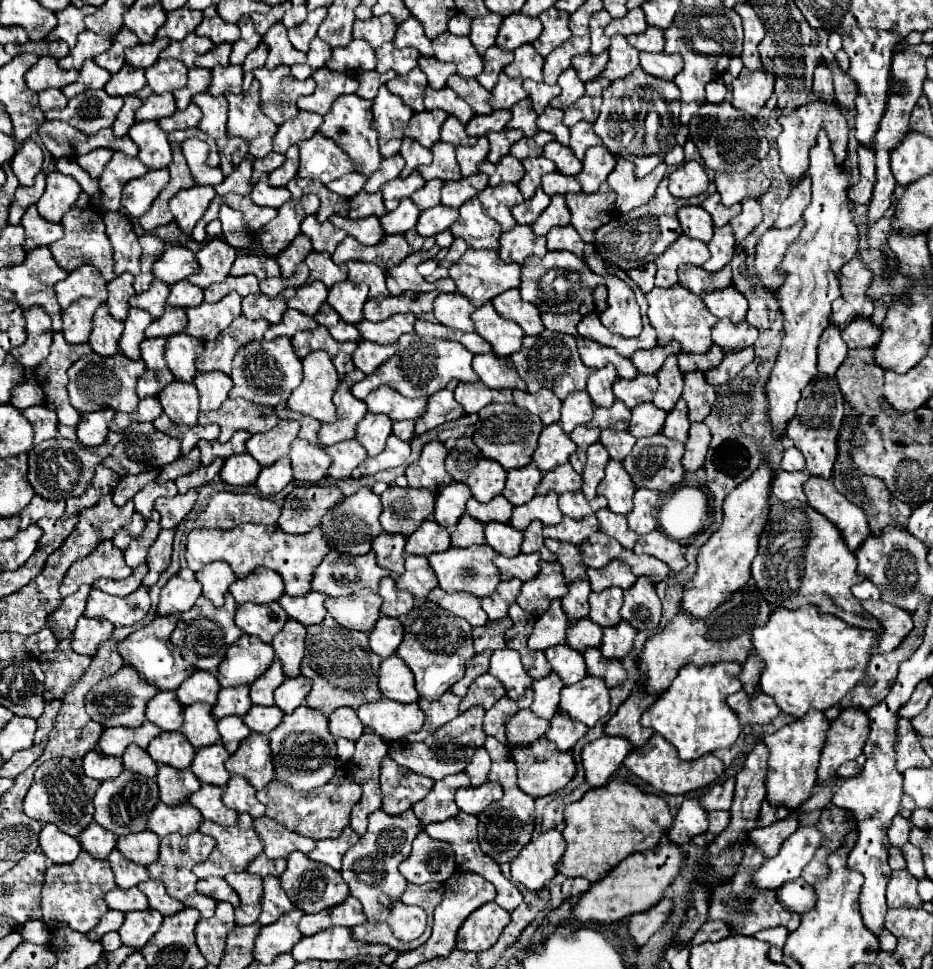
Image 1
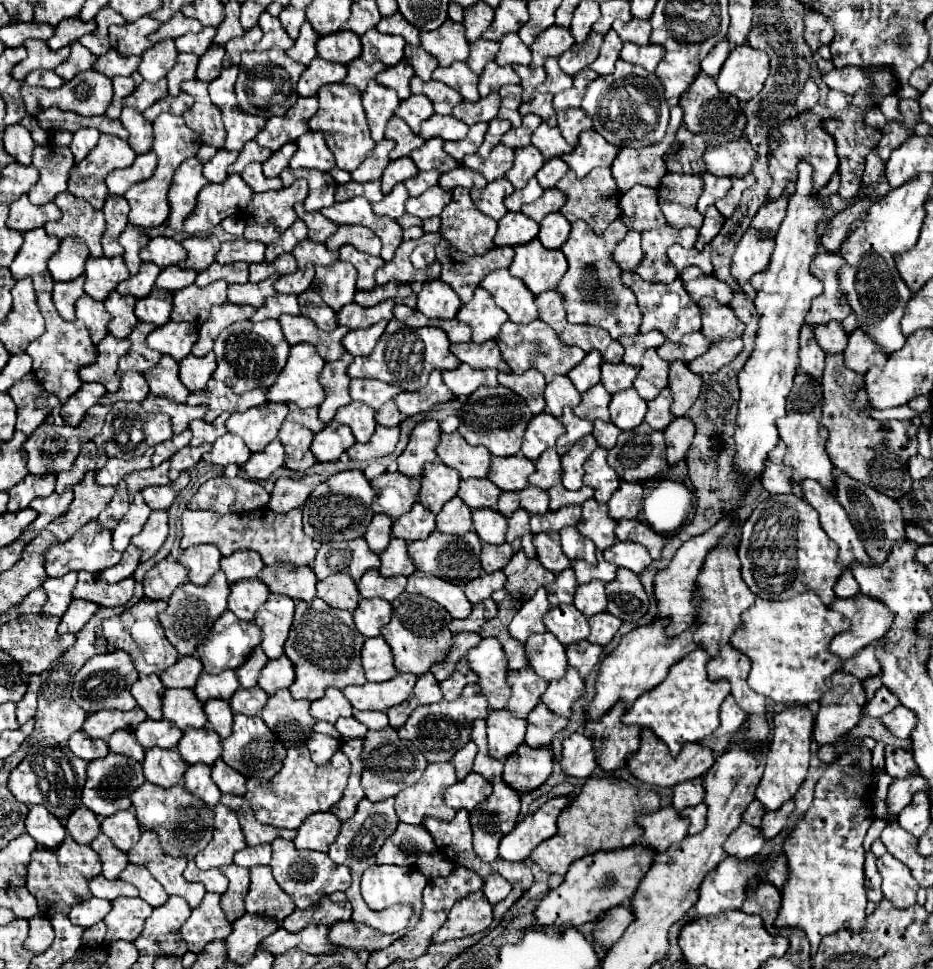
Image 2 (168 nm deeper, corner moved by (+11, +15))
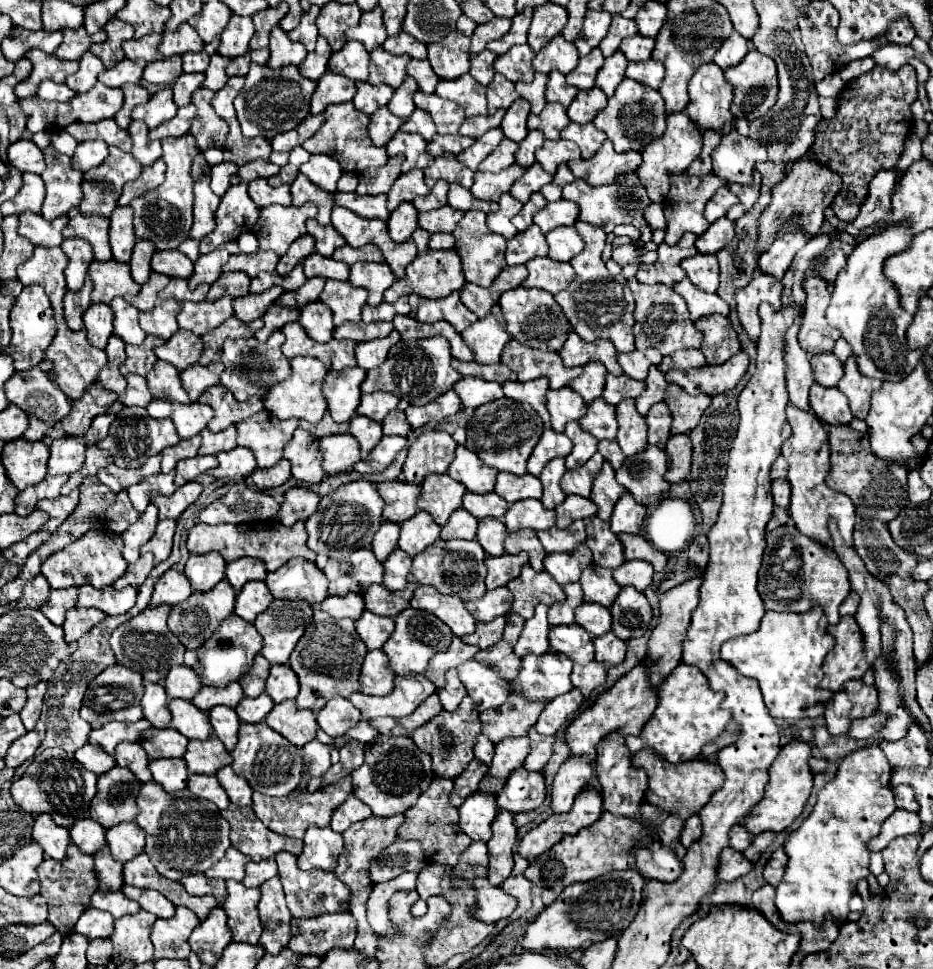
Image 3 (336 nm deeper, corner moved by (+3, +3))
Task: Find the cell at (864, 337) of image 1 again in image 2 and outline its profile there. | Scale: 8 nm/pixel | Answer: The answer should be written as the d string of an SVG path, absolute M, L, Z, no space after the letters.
M831 320L815 328L815 338L819 340L819 346L829 354L829 352L843 352L847 348L849 334L843 330L841 322Z

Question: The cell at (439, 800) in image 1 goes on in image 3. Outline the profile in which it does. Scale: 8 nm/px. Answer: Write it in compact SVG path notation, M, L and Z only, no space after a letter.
M435 778L429 784L427 792L423 792L423 796L419 796L417 804L411 806L405 812L405 822L397 830L397 836L401 840L417 840L417 842L421 842L427 862L437 862L437 864L447 864L447 866L455 866L459 856L461 856L461 852L471 844L471 838L467 834L463 834L459 830L459 826L457 826L459 814L449 802L451 788L453 788L453 780Z

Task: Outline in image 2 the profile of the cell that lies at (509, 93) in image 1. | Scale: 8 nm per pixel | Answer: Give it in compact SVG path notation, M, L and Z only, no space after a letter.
M489 62L479 80L479 94L487 96L489 92L499 92L505 84L519 84L519 76L511 66L499 66L497 62Z

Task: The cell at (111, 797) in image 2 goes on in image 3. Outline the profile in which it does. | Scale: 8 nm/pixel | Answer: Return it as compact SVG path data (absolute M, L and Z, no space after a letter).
M111 768L97 780L97 794L91 800L91 818L103 828L111 828L121 822L135 820L135 792L139 792L139 780L127 768Z

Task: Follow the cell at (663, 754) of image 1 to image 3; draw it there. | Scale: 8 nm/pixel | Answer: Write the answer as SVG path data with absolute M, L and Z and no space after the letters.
M639 752L639 756L633 756L631 764L633 768L643 768L649 776L649 788L647 788L645 800L667 814L681 816L683 820L697 814L707 804L711 794L723 784L723 770L719 768L719 764L713 764L707 760L667 764L667 760L655 756L653 752Z

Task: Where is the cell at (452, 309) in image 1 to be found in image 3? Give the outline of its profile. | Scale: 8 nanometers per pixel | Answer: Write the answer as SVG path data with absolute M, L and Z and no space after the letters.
M453 292L447 298L439 298L439 300L419 298L419 308L417 308L415 318L419 322L427 322L427 324L445 320L445 322L453 324L459 332L463 332L467 326L477 322L477 316L461 302L459 292Z

